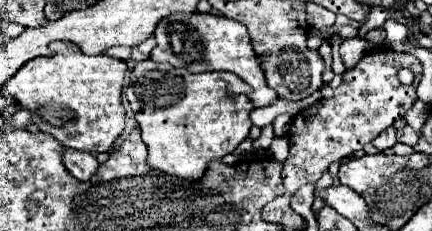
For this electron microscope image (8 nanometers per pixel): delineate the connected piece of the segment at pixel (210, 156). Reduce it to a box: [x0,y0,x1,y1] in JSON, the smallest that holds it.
[127,62,255,178]

